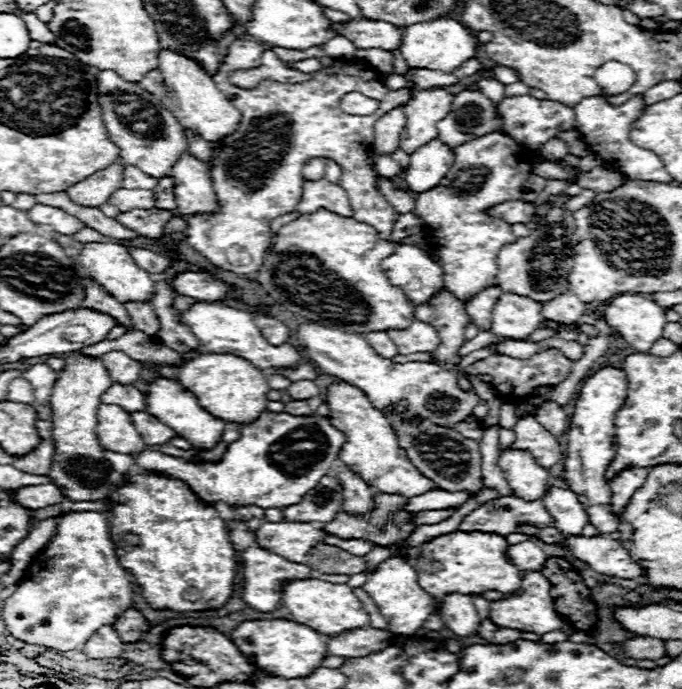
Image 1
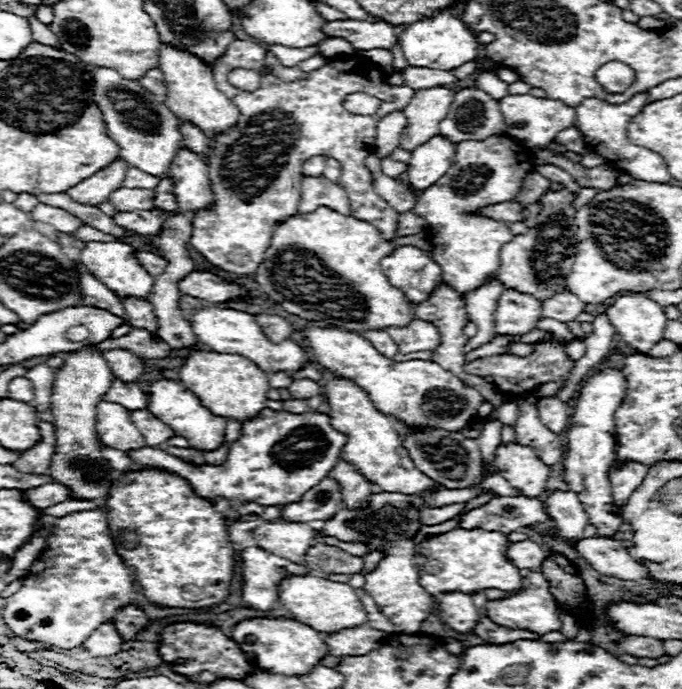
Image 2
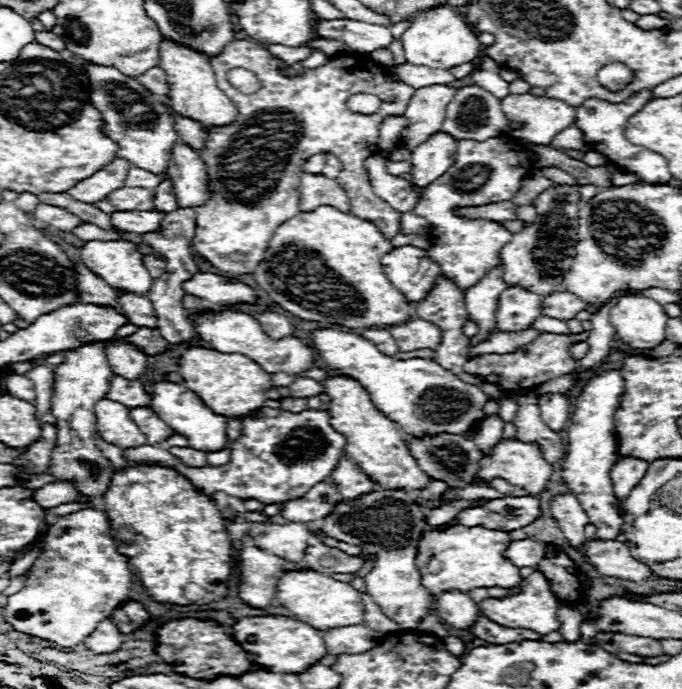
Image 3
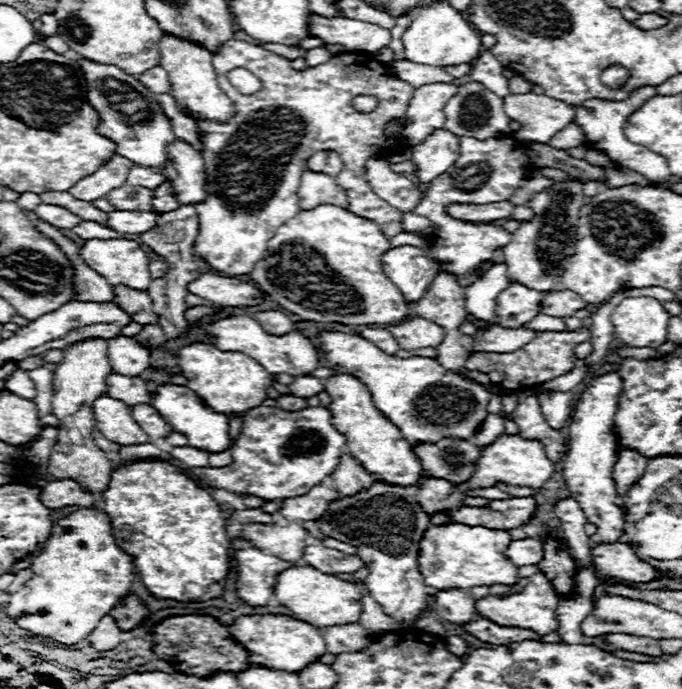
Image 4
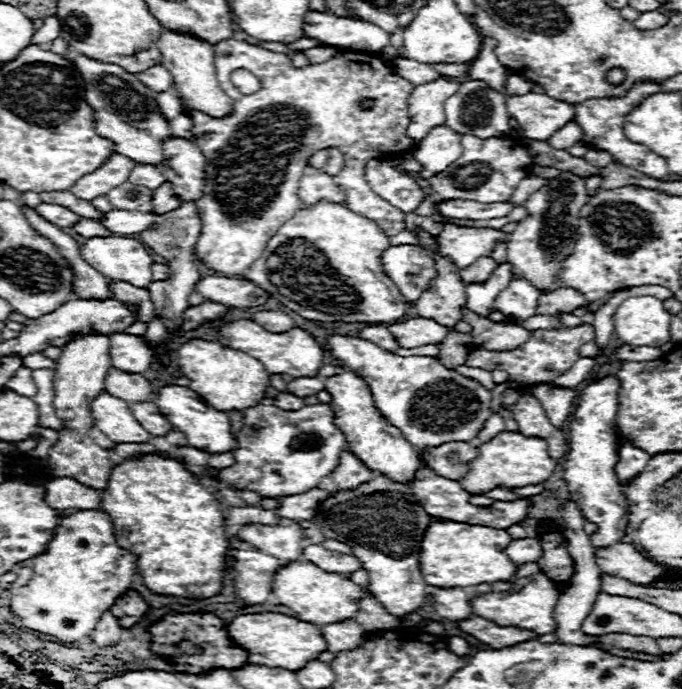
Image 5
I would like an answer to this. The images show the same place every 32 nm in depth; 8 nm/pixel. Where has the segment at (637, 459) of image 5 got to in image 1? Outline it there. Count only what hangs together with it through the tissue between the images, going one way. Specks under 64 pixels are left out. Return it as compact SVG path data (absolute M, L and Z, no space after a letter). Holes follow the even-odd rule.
M630 466L626 470L622 470L616 478L612 478L610 488L612 488L612 504L614 504L614 512L622 512L622 508L628 504L630 496L642 486L642 482L648 476L648 468L640 468L640 466Z

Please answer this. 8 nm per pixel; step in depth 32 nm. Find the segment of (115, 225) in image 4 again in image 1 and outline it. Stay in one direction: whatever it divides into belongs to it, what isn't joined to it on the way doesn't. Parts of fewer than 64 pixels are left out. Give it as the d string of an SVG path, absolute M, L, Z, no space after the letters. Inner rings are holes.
M158 208L152 210L130 210L130 212L120 212L114 220L118 224L124 224L126 228L134 230L136 234L148 236L148 238L158 238L164 232L166 222L174 216L174 212L162 212Z

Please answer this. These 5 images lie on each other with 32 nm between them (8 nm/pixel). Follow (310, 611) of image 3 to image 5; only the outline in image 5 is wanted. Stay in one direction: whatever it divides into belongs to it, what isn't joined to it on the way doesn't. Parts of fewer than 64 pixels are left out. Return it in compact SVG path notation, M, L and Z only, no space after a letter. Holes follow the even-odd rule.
M288 562L286 566L278 568L274 572L272 592L278 604L292 608L300 620L314 622L316 626L354 618L354 614L358 612L358 602L364 596L360 586L354 584L350 578L344 578L336 572L324 572L314 562Z

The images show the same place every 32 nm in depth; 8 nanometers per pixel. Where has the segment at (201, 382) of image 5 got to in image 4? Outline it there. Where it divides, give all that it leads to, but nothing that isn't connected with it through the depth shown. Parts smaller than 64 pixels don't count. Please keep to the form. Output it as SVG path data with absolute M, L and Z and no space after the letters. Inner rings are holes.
M192 342L180 348L178 364L182 376L188 378L186 386L198 392L198 396L202 396L202 400L206 400L206 404L210 404L216 412L244 414L246 410L256 408L266 398L266 390L272 384L272 374L266 372L254 358L242 352L222 352L214 344L206 342Z

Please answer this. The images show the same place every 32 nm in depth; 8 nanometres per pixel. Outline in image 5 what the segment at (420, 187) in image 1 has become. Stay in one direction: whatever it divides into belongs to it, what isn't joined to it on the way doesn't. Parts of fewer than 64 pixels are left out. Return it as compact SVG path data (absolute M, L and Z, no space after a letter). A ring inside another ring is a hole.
M450 126L432 128L426 138L414 148L414 158L422 162L422 178L430 178L442 168L450 166L462 154L462 134L454 132Z

